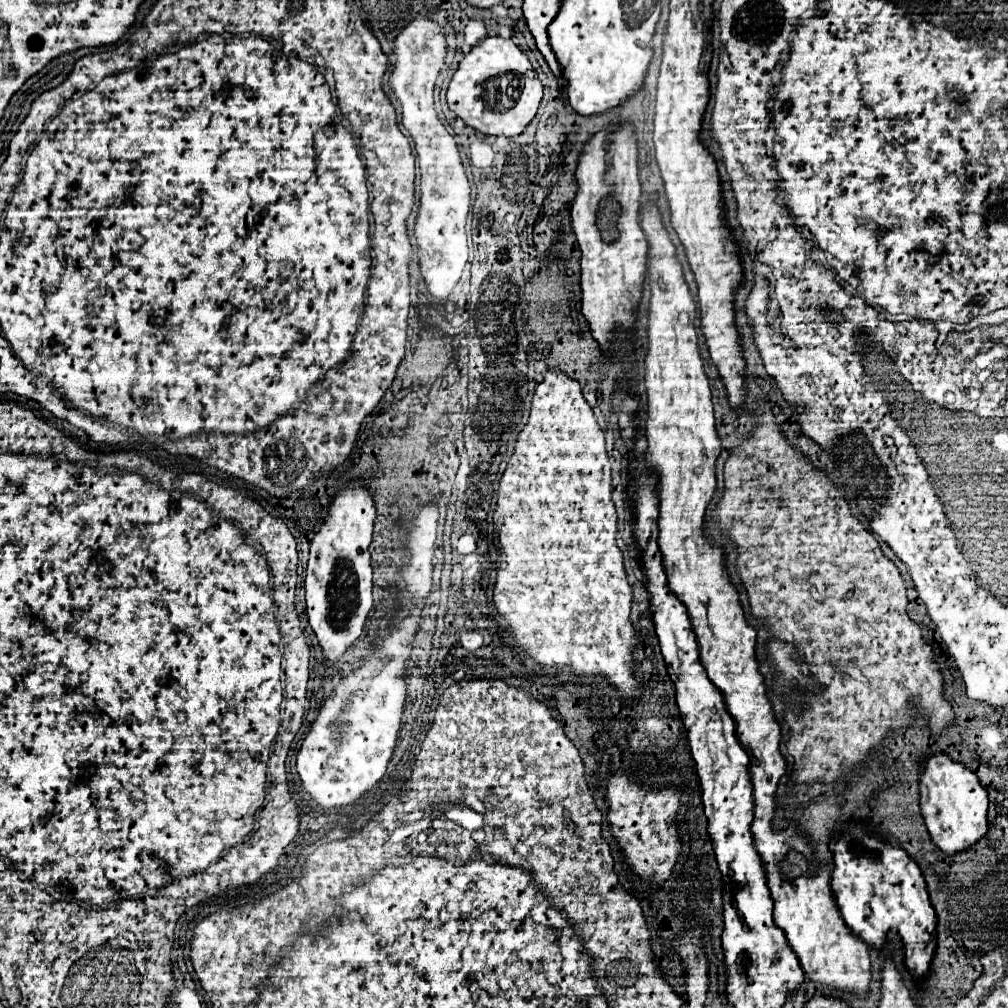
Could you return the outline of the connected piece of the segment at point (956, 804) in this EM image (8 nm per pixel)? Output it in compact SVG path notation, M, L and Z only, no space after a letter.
M938 754L938 756L930 756L924 762L924 772L920 778L920 808L922 808L922 816L926 820L926 828L930 832L930 838L934 840L934 844L948 856L954 856L958 852L964 852L966 848L978 844L978 840L982 840L988 834L988 794L986 790L980 786L978 776L968 770L964 764L960 762L952 762L946 754Z

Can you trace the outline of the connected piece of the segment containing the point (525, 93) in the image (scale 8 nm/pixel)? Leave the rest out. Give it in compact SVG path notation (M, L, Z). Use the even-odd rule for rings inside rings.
M486 36L462 58L448 86L446 98L450 110L474 130L514 138L536 116L542 100L542 82L538 80L528 56L512 40Z

